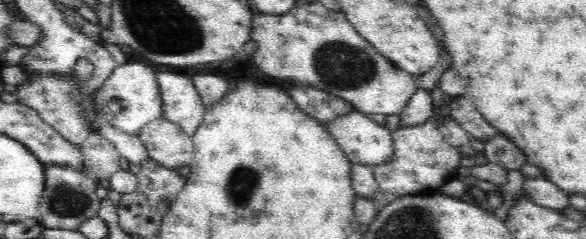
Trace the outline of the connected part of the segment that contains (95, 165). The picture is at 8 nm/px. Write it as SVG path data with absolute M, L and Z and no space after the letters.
M92 132L79 147L83 153L84 166L99 179L109 179L112 174L121 170L119 151L102 134Z

